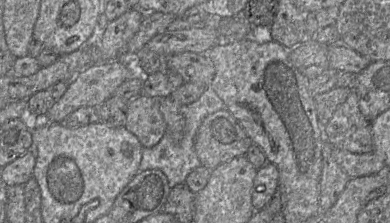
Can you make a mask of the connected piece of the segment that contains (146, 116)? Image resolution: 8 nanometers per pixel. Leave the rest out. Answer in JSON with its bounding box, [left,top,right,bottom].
[126,95,167,148]

